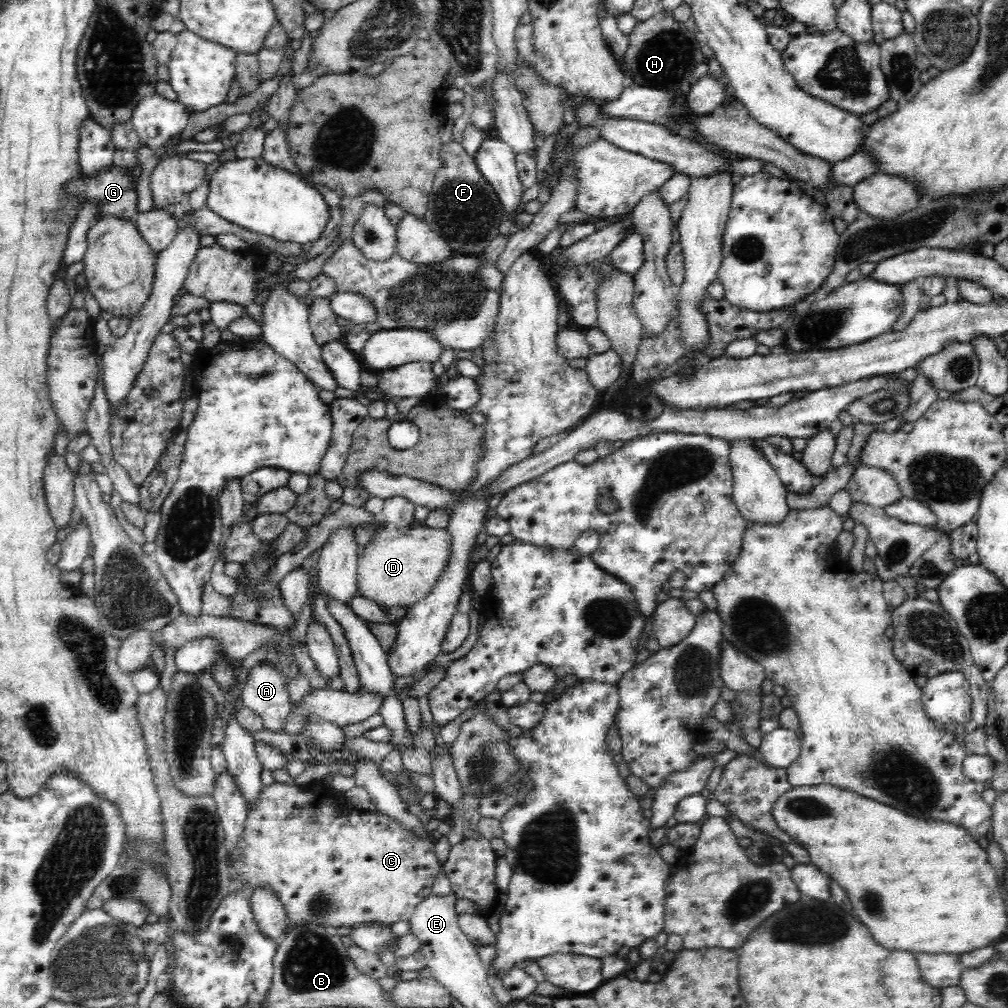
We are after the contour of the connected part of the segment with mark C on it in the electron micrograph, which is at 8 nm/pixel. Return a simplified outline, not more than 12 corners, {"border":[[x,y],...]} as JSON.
{"border":[[263,785],[227,850],[250,894],[330,931],[409,921],[435,836]]}

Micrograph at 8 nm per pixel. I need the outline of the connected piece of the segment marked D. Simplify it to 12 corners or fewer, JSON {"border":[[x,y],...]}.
{"border":[[385,525],[357,562],[357,594],[411,607],[446,570],[445,529]]}

